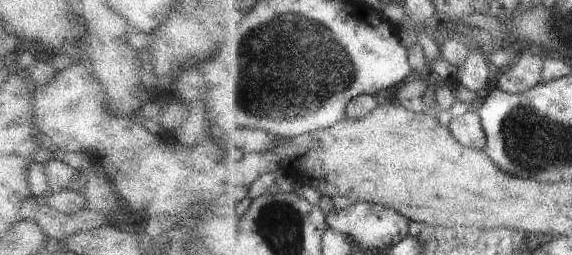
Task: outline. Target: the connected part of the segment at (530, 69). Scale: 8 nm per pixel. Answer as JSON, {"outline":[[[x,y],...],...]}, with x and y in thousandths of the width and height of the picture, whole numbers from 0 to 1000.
{"outline":[[[914,212],[906,247],[869,298],[867,333],[890,365],[911,369],[951,322],[955,220]]]}

